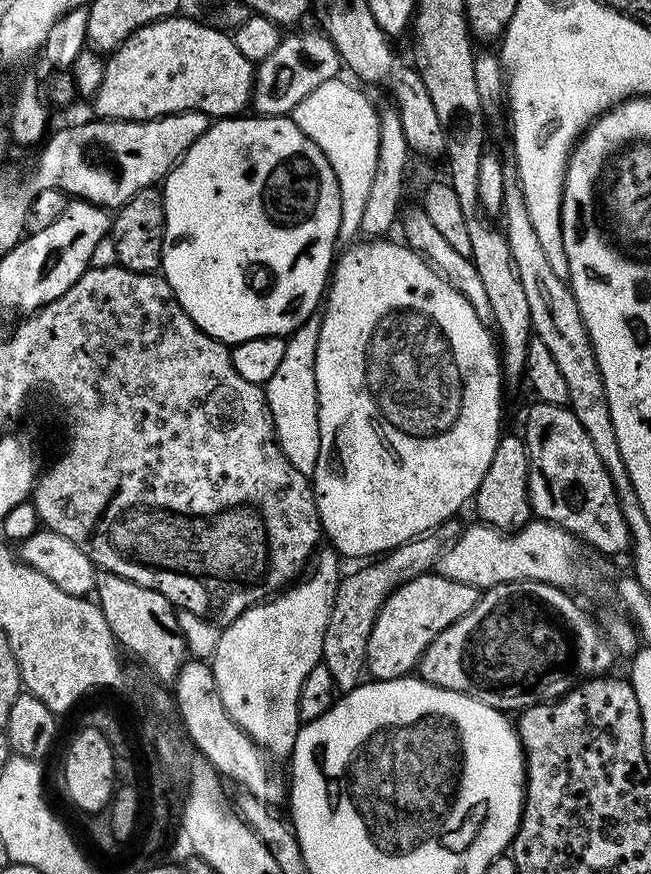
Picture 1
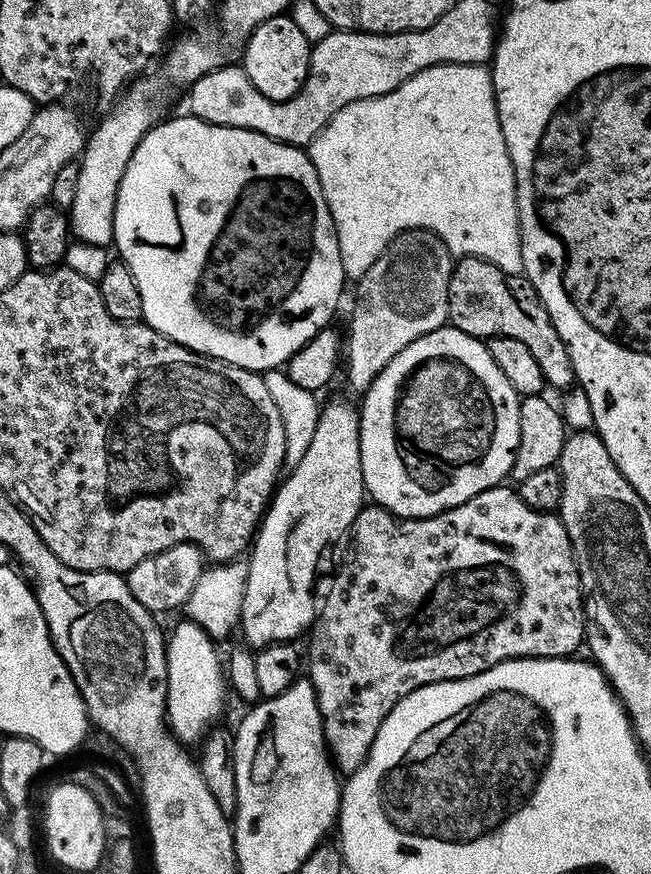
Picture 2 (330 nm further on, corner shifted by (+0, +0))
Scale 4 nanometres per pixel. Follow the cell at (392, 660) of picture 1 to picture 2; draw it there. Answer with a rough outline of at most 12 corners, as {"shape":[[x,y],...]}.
{"shape":[[505,486],[365,506],[306,676],[337,773],[427,684],[586,640],[566,526]]}

